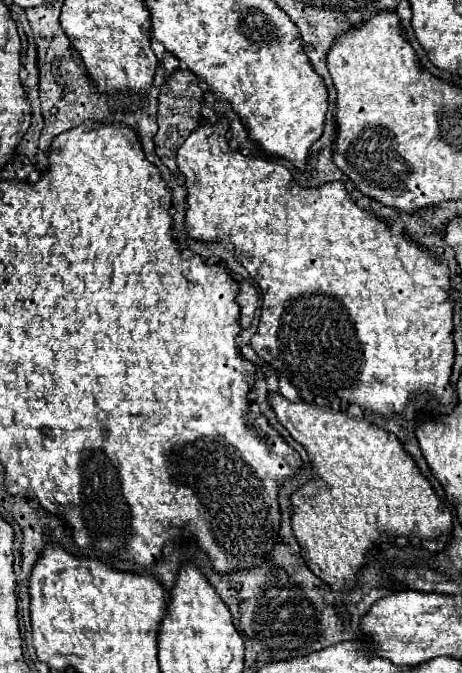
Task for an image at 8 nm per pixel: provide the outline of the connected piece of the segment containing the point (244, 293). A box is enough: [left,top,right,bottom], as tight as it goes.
[238,281,258,329]

